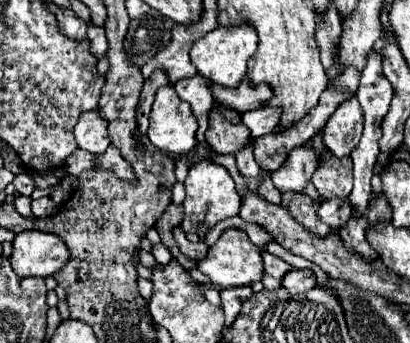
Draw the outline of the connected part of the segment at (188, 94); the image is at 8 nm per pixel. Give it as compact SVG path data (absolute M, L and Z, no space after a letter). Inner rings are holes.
M193 75L189 79L179 79L173 89L177 91L177 95L187 101L191 105L191 111L193 115L197 117L197 123L199 123L199 131L197 131L197 139L203 141L205 137L205 131L207 131L207 115L213 107L213 95L211 95L211 81L205 79L203 75Z

